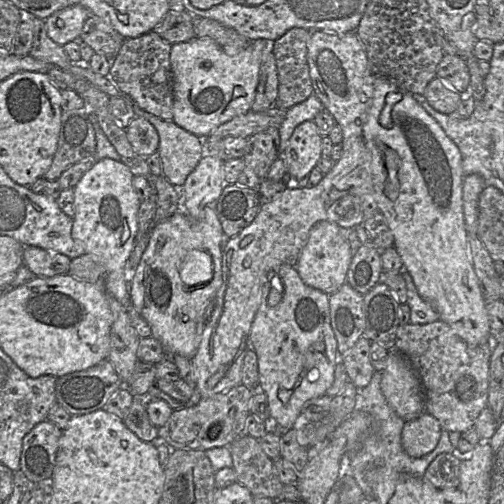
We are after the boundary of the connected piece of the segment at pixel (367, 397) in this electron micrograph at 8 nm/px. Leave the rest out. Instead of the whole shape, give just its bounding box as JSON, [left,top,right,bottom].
[351,371,454,498]

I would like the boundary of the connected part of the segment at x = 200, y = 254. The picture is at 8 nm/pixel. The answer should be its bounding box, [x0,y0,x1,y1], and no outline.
[180,250,213,287]

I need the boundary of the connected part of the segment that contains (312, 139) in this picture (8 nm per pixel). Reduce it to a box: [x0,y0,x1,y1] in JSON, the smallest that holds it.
[280,120,322,180]

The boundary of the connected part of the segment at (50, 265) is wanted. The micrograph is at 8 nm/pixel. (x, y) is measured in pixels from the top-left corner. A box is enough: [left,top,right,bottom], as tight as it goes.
[23,246,71,277]

